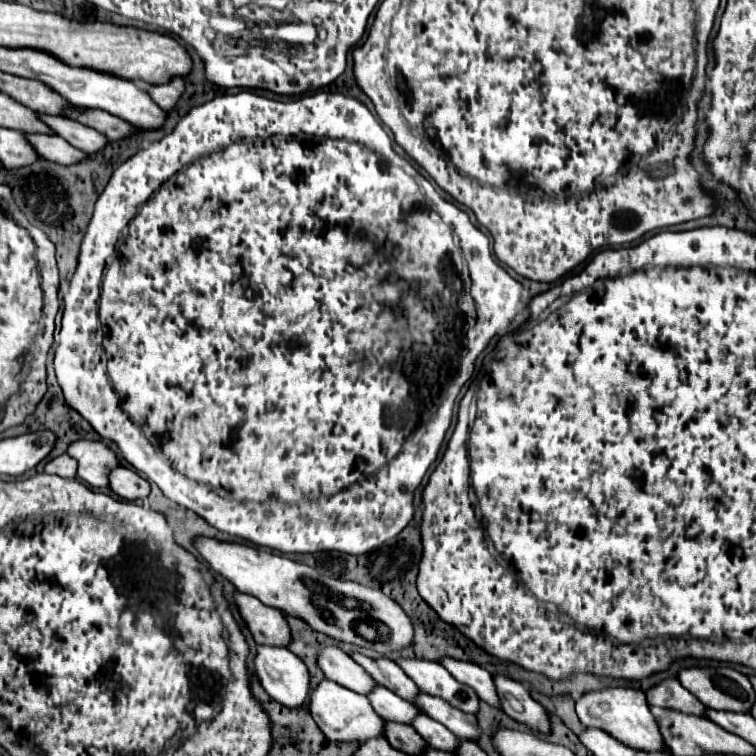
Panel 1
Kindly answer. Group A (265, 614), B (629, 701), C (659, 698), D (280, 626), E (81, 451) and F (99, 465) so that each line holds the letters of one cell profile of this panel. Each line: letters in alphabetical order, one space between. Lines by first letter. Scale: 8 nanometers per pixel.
A D
B
C
E F

